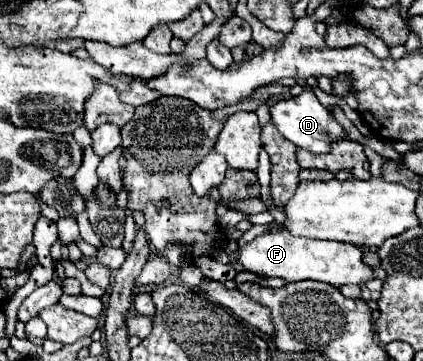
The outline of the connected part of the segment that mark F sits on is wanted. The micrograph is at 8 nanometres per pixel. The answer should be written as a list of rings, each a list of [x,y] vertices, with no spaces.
[[[285,230],[267,232],[257,236],[253,242],[245,244],[239,250],[239,262],[257,274],[277,276],[285,282],[297,280],[317,280],[327,282],[335,288],[343,284],[365,284],[373,280],[373,268],[363,262],[363,252],[359,246],[351,246],[349,242],[331,242],[331,240],[313,240],[313,238],[295,238]]]

